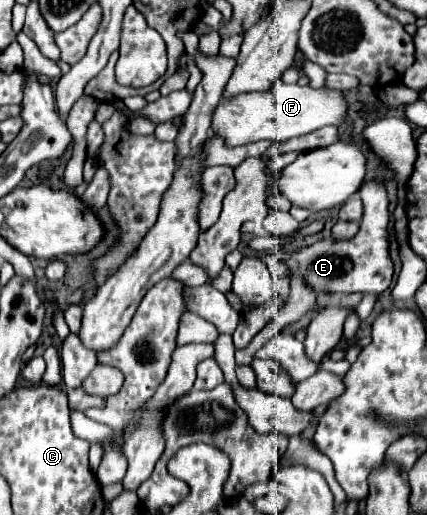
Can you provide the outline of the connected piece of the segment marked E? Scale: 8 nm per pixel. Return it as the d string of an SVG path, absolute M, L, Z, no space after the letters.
M367 181L359 195L365 205L363 223L359 233L349 241L333 241L333 239L321 239L315 245L299 249L295 255L291 255L289 263L297 265L303 279L315 289L315 291L329 291L329 293L353 293L353 291L365 291L365 293L379 293L373 289L381 289L381 293L391 285L393 279L393 261L389 257L389 243L387 243L387 191L377 181Z

